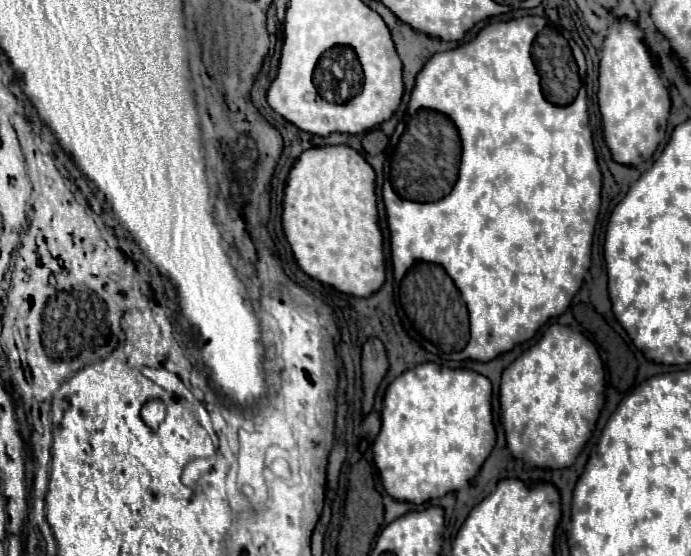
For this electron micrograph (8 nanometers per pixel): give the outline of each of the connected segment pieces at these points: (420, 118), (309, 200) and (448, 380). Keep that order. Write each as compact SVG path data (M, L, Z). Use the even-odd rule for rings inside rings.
M524 16L510 19L508 22L492 22L492 24L486 24L476 34L474 40L470 40L470 42L454 48L454 50L446 50L446 52L434 54L424 64L424 68L420 70L420 74L416 76L416 86L412 90L410 106L408 108L410 108L410 114L414 114L418 108L434 108L438 112L434 112L434 110L418 110L408 120L408 124L399 123L396 126L395 132L390 137L390 145L395 147L398 144L398 146L396 146L396 152L392 156L392 162L390 162L392 164L390 180L385 180L382 195L384 204L386 204L386 214L388 214L388 228L390 228L394 287L400 287L403 277L415 265L416 260L422 260L420 264L416 264L416 292L408 288L408 304L402 300L402 312L406 312L406 316L408 316L408 320L412 324L412 328L410 328L408 334L416 342L420 342L420 346L424 346L428 352L434 352L434 354L452 354L452 352L460 352L466 346L466 342L468 342L468 346L460 352L460 358L472 358L472 360L488 362L488 360L492 360L492 358L508 352L508 350L512 350L516 344L530 340L538 332L538 328L544 322L550 320L550 316L560 316L570 306L574 294L582 286L586 268L590 268L590 244L592 244L594 226L596 226L598 210L600 210L602 172L600 172L598 162L596 162L596 150L594 150L594 144L592 144L592 130L590 130L590 124L588 124L590 118L588 118L588 100L585 86L581 87L576 100L572 104L568 104L568 106L552 104L542 94L540 74L538 74L536 64L532 60L532 42L534 42L534 36L537 36L547 24L547 18L544 16ZM537 19L539 19L538 21L544 21L545 25L539 26L536 23ZM390 182L398 188L398 192L420 192L420 200L438 200L438 202L422 202L420 204L420 202L404 200L404 198L400 198L396 194Z
M322 146L302 152L294 168L290 170L288 184L284 190L284 212L282 226L286 240L294 252L298 266L312 278L334 286L336 290L366 298L380 290L386 280L386 264L382 250L382 232L378 226L376 194L374 194L376 174L372 166L364 160L360 152L350 146Z
M424 362L424 364L418 364L410 370L406 370L404 374L400 374L386 390L386 396L384 396L384 408L382 408L382 430L374 442L374 462L380 470L380 476L382 476L382 486L386 488L386 492L396 498L396 500L406 500L406 502L414 502L414 504L422 504L430 498L440 498L448 492L454 492L458 488L462 488L466 482L470 482L480 466L484 464L484 460L490 456L492 448L496 444L496 428L494 428L494 422L492 422L492 384L486 376L474 372L474 370L466 370L466 368L444 368L444 366L438 366L434 362Z

